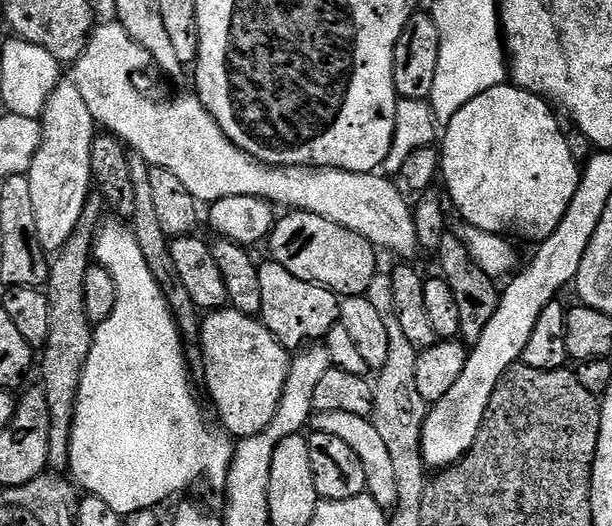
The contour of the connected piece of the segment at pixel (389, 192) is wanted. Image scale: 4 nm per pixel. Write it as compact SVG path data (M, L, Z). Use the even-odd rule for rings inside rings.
M95 24L78 60L73 62L72 80L88 103L95 122L138 153L155 169L172 171L199 203L213 203L225 197L263 197L286 211L305 211L332 219L356 235L364 235L379 250L391 249L398 259L414 259L420 250L411 202L402 198L403 190L389 176L349 173L343 169L317 167L275 167L249 157L224 135L224 131L202 106L197 95L175 101L153 101L142 97L133 77L147 60L144 47L133 41L120 24Z

